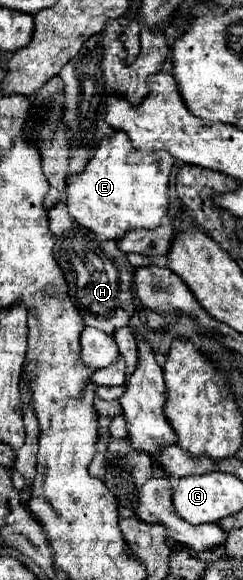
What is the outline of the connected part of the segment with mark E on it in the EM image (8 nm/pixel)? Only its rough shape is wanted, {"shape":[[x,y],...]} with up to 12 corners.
{"shape":[[124,130],[68,178],[68,212],[100,240],[158,228],[174,158]]}

